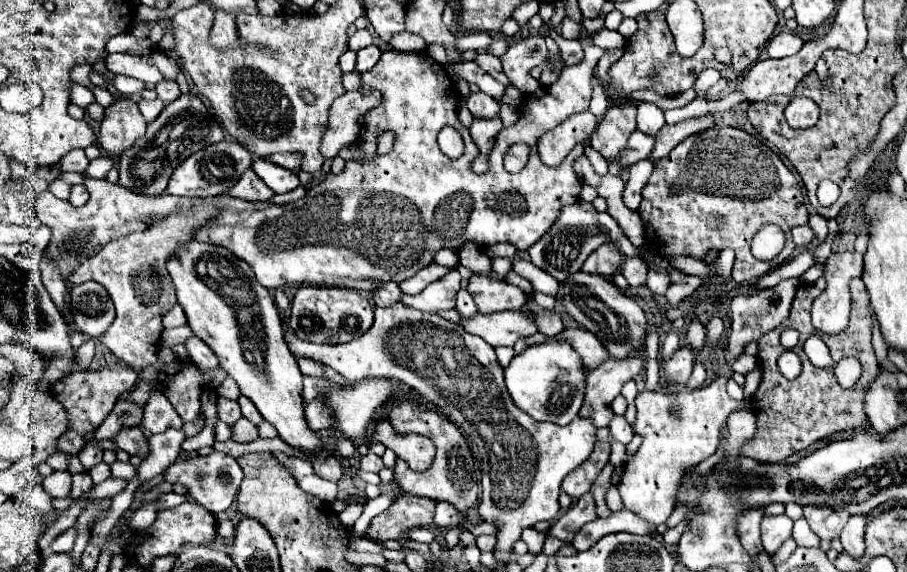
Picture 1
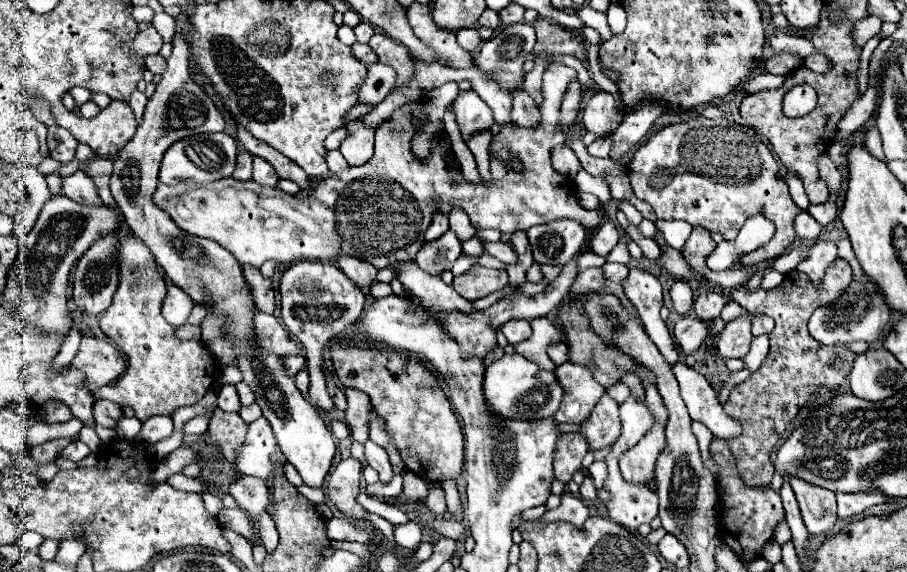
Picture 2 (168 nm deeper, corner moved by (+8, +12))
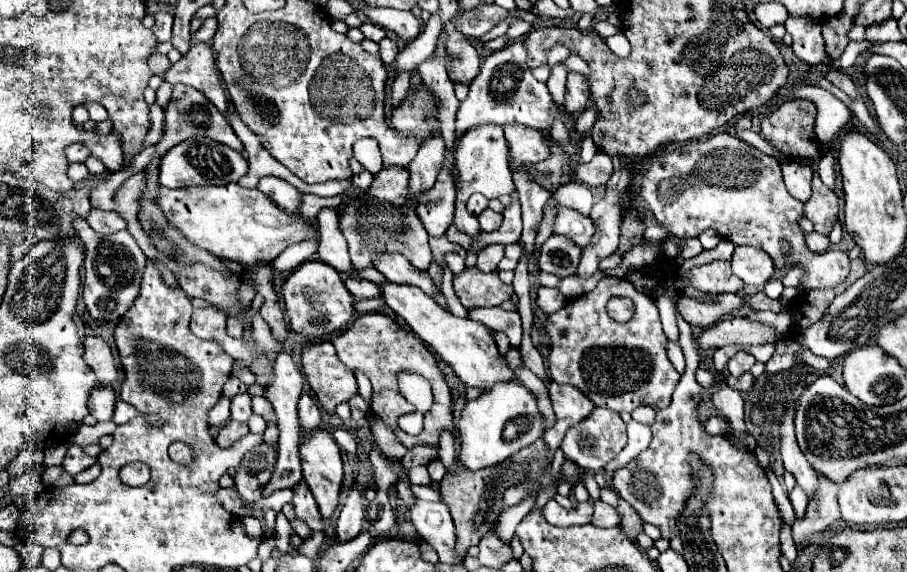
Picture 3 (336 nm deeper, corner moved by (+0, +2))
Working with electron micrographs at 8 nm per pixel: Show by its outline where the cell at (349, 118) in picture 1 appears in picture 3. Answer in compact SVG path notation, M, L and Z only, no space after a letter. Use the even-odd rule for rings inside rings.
M434 12L428 20L428 24L424 26L422 34L408 44L402 52L398 52L396 56L396 74L398 72L406 72L406 70L416 70L418 64L422 64L426 58L430 58L434 54L438 36L442 30L442 20L440 20L440 12Z

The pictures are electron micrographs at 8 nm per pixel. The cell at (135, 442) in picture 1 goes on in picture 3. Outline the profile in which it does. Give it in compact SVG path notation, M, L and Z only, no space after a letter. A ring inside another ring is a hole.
M98 386L88 400L88 408L90 414L98 420L98 422L108 422L114 416L114 406L116 406L116 394L110 386Z

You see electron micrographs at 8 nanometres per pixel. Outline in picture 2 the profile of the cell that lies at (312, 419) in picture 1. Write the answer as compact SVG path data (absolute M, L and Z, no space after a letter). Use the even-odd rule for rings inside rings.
M302 260L294 262L280 280L280 294L282 294L282 322L302 344L308 360L310 372L310 404L320 410L330 410L334 406L332 398L326 392L324 372L322 372L322 352L334 340L348 336L358 322L366 296L362 290L350 282L348 276L340 272L340 268L332 262L320 260Z

